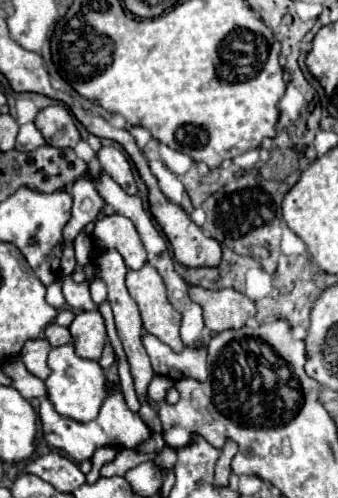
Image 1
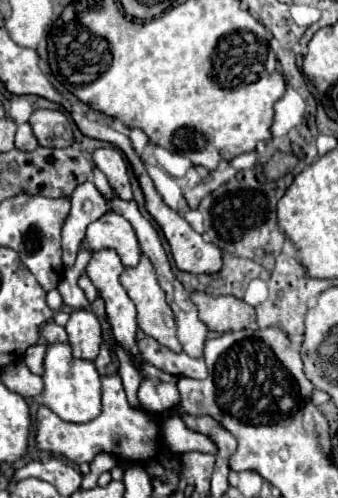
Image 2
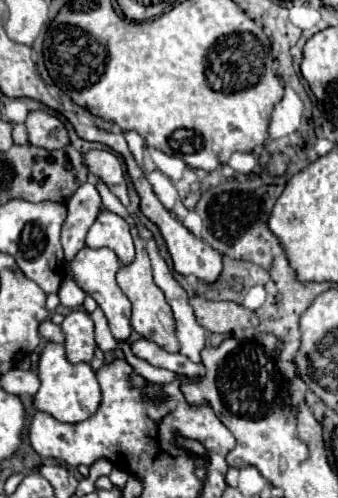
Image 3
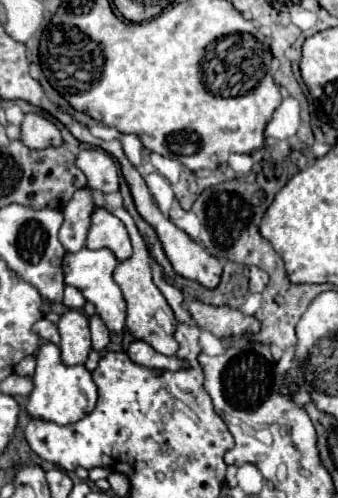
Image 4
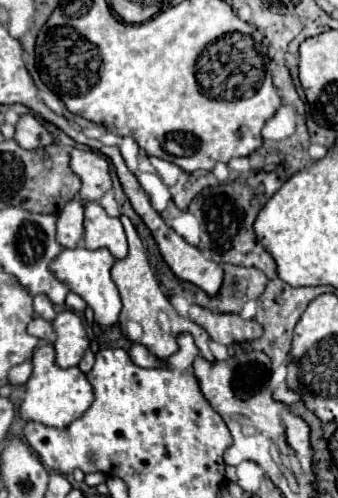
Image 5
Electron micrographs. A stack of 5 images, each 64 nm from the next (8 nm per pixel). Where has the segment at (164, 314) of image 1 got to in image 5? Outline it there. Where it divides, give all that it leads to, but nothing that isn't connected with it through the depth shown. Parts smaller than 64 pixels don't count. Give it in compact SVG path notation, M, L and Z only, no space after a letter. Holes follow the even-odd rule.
M120 216L122 224L124 224L124 230L126 230L126 236L128 236L128 256L124 260L116 260L116 264L112 266L112 280L116 282L118 286L118 292L122 296L122 314L119 318L119 326L122 333L132 342L138 342L144 344L152 354L156 354L158 358L170 358L176 350L178 350L178 344L176 344L176 336L184 330L188 330L188 324L193 324L195 328L195 344L200 350L200 355L204 356L206 360L214 360L214 356L209 349L208 341L209 336L203 330L192 322L188 318L182 318L170 304L170 300L166 298L166 294L160 290L160 284L150 268L150 262L148 262L148 256L144 252L144 244L136 232L136 228L132 226L130 218L128 216ZM160 312L164 312L168 316L168 322L170 322L170 332L164 332L160 322L158 322L158 316Z

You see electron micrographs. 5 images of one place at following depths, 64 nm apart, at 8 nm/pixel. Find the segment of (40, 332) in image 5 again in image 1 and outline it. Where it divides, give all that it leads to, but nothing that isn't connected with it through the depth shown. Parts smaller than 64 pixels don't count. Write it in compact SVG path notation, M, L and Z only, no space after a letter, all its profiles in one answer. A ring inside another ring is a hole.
M52 322L52 324L46 326L44 336L46 336L46 340L48 340L52 346L64 346L64 344L70 344L70 342L72 342L72 336L70 336L68 328L58 326L56 322Z

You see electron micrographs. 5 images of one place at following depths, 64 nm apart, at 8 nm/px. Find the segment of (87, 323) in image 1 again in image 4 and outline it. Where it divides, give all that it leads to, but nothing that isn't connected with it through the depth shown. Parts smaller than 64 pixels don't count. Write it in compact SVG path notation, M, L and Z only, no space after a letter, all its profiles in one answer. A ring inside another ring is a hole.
M68 310L60 322L60 348L62 348L62 362L68 366L74 364L84 364L92 350L90 342L90 328L88 328L88 318L80 310Z

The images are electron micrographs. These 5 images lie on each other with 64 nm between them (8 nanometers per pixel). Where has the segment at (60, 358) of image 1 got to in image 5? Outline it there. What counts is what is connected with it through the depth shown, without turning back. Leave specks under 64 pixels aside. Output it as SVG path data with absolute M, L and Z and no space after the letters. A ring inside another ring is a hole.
M44 344L36 348L32 356L32 364L34 364L34 372L26 382L26 396L20 404L20 416L24 420L34 420L54 428L66 428L92 406L94 392L92 392L92 384L88 384L86 374L80 372L80 368L76 366L60 368L56 364L56 350L52 348L52 344Z

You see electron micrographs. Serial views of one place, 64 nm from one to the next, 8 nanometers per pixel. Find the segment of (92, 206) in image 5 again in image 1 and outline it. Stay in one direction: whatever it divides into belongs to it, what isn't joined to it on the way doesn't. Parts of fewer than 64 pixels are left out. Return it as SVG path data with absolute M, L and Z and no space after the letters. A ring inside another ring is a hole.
M110 214L98 220L94 238L98 246L116 248L130 270L140 270L148 262L148 254L144 252L144 244L140 244L134 224L120 214Z

